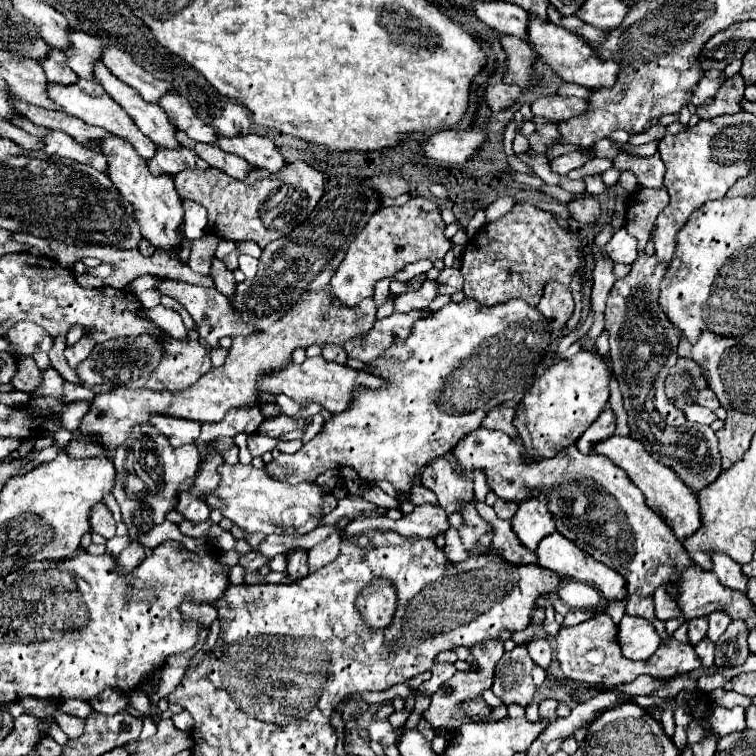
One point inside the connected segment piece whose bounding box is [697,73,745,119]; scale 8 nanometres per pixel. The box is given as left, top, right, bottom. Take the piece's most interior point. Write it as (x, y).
(730, 95)

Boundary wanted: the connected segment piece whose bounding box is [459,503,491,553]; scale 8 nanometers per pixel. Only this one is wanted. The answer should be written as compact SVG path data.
M465 505L463 511L461 511L463 519L465 519L465 525L459 529L459 535L461 535L461 541L463 541L463 547L467 553L473 551L473 547L477 545L479 537L489 533L491 531L491 525L487 521L483 521L483 517L477 513L475 505Z

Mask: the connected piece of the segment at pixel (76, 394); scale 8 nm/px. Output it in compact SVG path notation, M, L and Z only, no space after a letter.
M66 382L63 388L62 401L65 403L71 403L77 400L89 400L95 397L95 393L91 389L87 389L83 386L74 386L70 382Z

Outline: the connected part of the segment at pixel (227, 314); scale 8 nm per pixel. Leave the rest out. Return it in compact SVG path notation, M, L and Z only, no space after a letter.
M157 277L157 285L155 285L157 291L161 291L161 295L167 295L171 299L175 299L177 303L181 303L189 315L193 317L193 321L197 323L197 331L199 331L199 337L203 337L209 347L217 347L219 345L219 339L225 337L225 335L233 335L233 331L239 331L239 335L251 335L255 333L257 329L253 329L253 325L247 325L243 323L237 313L233 311L233 305L231 301L221 295L219 291L215 289L207 289L207 287L197 287L197 285L189 285L185 281L177 281L177 279L163 279L163 277Z

